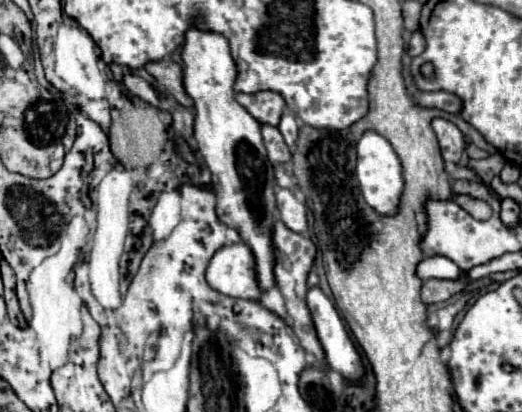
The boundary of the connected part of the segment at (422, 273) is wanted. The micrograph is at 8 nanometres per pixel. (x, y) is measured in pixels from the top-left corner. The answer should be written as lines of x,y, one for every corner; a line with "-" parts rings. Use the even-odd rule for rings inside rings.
426,257
418,265
418,277
422,281
428,281
428,279
458,281
462,277
462,271
446,257

